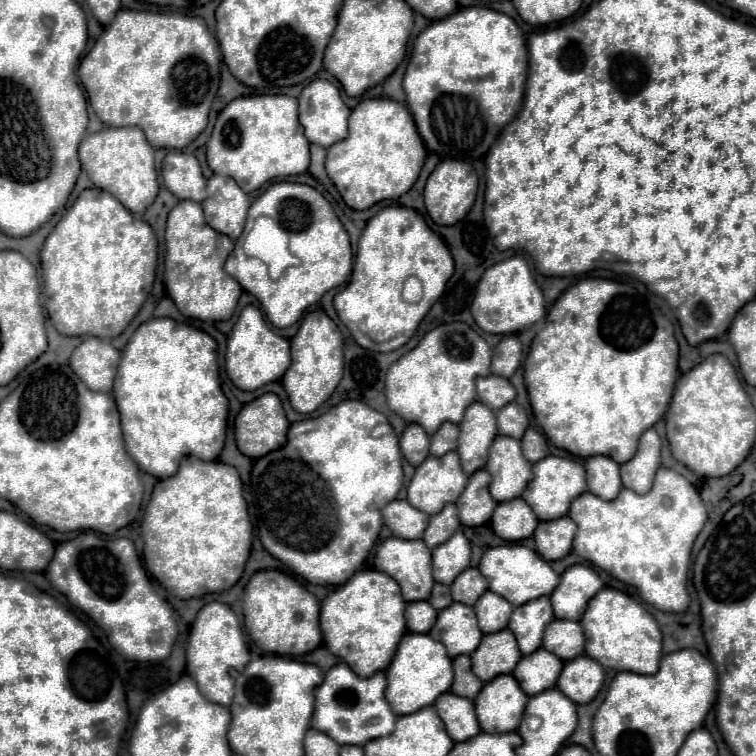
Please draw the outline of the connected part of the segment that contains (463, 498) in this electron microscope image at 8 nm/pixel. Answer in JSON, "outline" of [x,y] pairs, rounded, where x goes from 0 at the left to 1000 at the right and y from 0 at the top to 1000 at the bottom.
{"outline":[[[632,620],[632,626],[622,628],[616,647],[603,663],[611,694],[635,697],[648,689],[656,663],[646,652],[646,639],[648,639],[648,626],[643,620]]]}

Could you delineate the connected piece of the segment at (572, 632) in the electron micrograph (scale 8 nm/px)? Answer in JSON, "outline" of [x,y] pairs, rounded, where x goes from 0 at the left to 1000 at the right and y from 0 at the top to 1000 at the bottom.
{"outline":[[[733,819],[720,837],[720,858],[728,858],[743,874],[759,872],[772,864],[772,837],[765,821]]]}

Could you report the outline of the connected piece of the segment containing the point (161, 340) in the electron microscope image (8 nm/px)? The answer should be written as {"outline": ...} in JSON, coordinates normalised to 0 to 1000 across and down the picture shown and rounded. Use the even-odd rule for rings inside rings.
{"outline":[[[225,419],[188,427],[161,464],[148,522],[159,544],[167,597],[188,623],[217,634],[233,626],[243,602],[259,602],[267,610],[283,610],[291,602],[299,581],[302,528],[288,507],[286,451],[275,440]]]}

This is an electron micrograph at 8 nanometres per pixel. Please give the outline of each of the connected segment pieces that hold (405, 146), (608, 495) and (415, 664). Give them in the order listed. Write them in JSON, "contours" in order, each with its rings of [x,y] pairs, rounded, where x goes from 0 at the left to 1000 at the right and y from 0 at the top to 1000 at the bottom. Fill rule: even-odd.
{"contours":[[[[516,128],[481,131],[463,152],[460,181],[442,189],[431,205],[431,229],[466,276],[487,276],[500,266],[537,255],[556,231],[563,194],[534,136]]],[[[778,604],[775,612],[775,636],[778,636],[778,649],[807,663],[817,655],[823,647],[820,636],[820,615],[810,610],[807,604]]],[[[537,837],[524,858],[521,874],[511,885],[511,925],[524,946],[550,943],[558,935],[571,933],[598,906],[598,872],[582,848],[574,848],[563,837]]]]}

